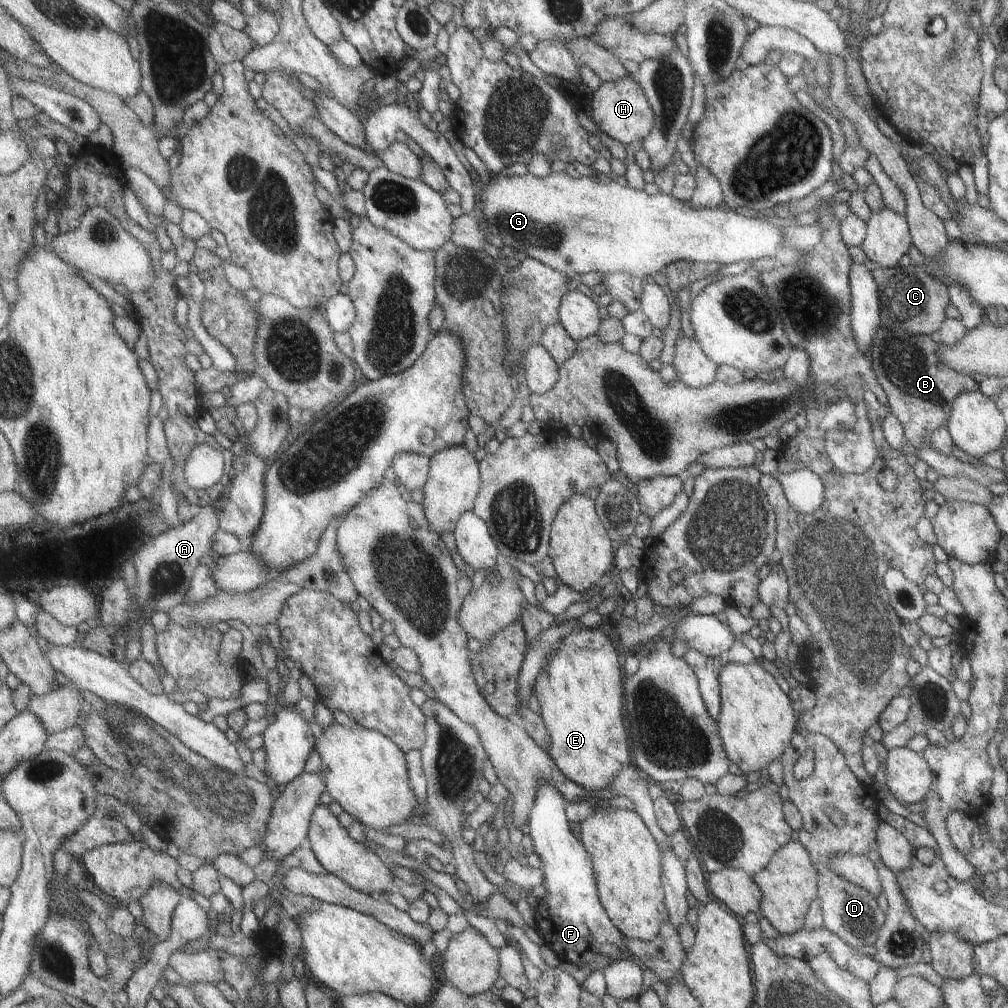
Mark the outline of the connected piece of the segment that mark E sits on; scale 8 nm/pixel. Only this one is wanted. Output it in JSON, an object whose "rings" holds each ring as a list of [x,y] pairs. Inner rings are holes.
{"rings":[[[583,628],[567,635],[550,656],[536,679],[534,690],[540,704],[540,716],[551,738],[547,753],[569,781],[583,786],[587,791],[608,789],[615,775],[633,762],[631,740],[624,724],[624,682],[618,654],[601,628]]]}

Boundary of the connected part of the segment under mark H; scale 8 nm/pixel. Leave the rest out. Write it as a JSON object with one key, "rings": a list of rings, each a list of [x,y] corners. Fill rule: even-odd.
{"rings":[[[624,77],[603,82],[600,88],[591,94],[592,118],[600,130],[622,144],[634,146],[646,138],[652,130],[655,114],[642,90],[633,78]]]}

